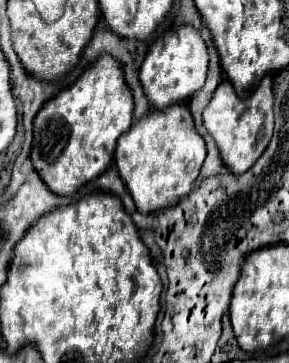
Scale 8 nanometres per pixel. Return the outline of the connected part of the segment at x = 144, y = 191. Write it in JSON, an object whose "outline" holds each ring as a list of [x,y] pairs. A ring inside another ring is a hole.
{"outline":[[[186,104],[152,110],[146,118],[140,118],[130,132],[118,138],[114,154],[118,174],[128,186],[136,208],[144,214],[178,204],[178,200],[192,190],[204,158],[204,138],[194,130],[192,114]]]}

